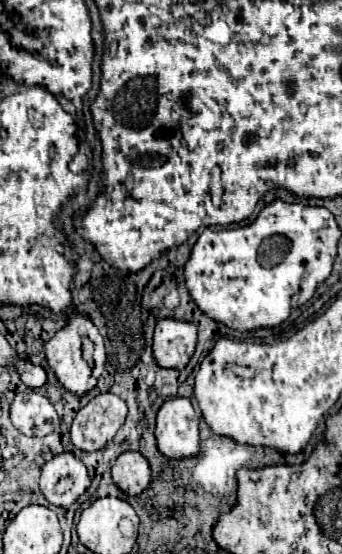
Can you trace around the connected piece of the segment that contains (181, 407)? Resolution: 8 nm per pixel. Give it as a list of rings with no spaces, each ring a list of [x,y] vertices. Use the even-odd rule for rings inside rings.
[[[188,398],[166,400],[156,416],[158,448],[168,458],[186,458],[200,452],[198,416]]]

